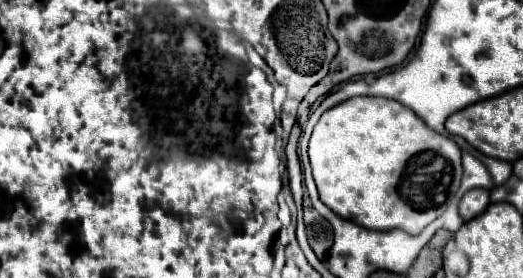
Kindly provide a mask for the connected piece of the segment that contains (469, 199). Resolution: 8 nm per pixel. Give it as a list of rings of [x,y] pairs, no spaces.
[[[472,189],[460,201],[460,215],[464,221],[480,215],[490,203],[490,195],[486,189]]]

